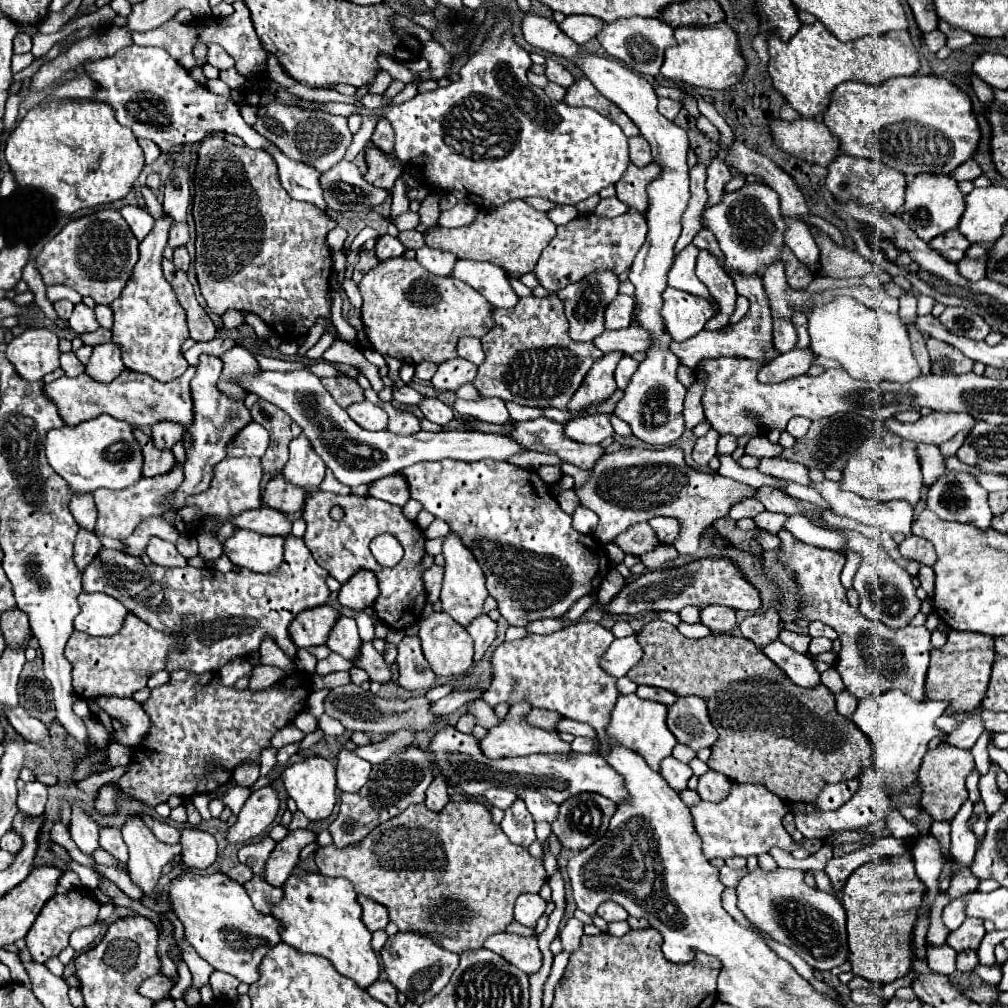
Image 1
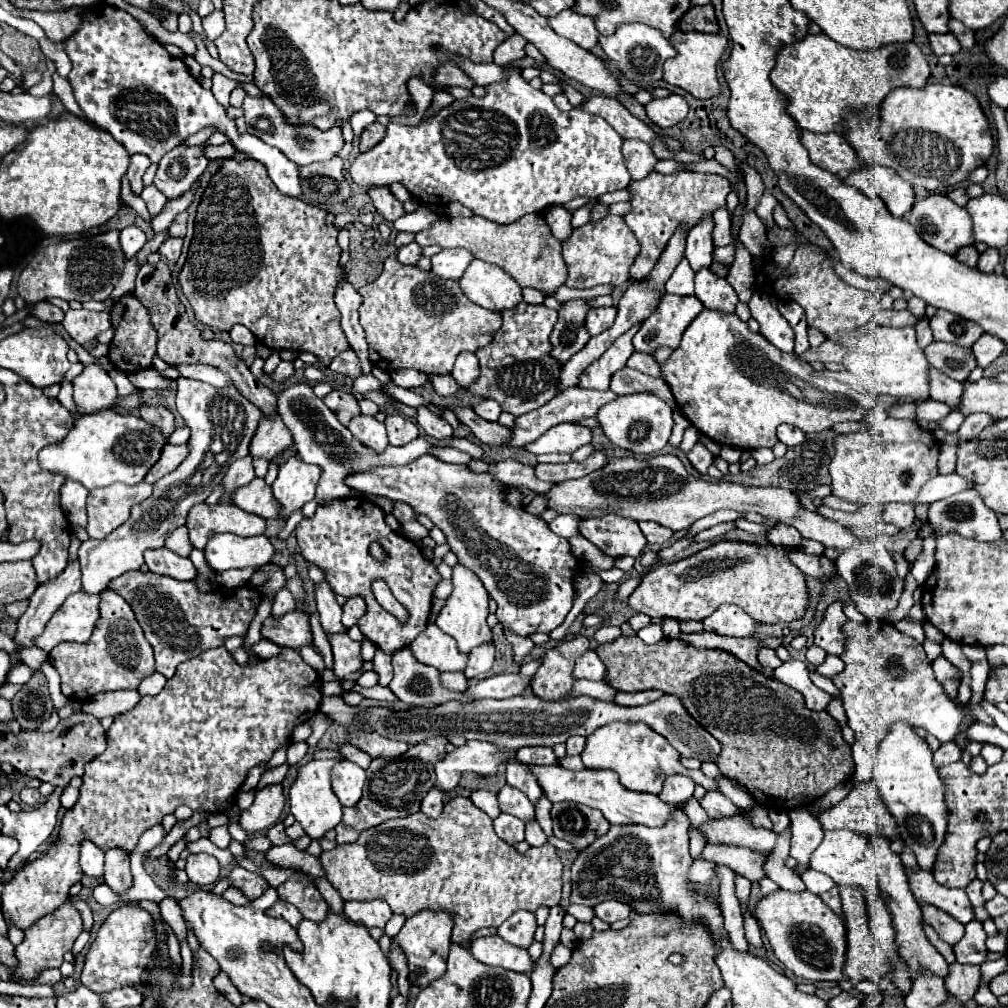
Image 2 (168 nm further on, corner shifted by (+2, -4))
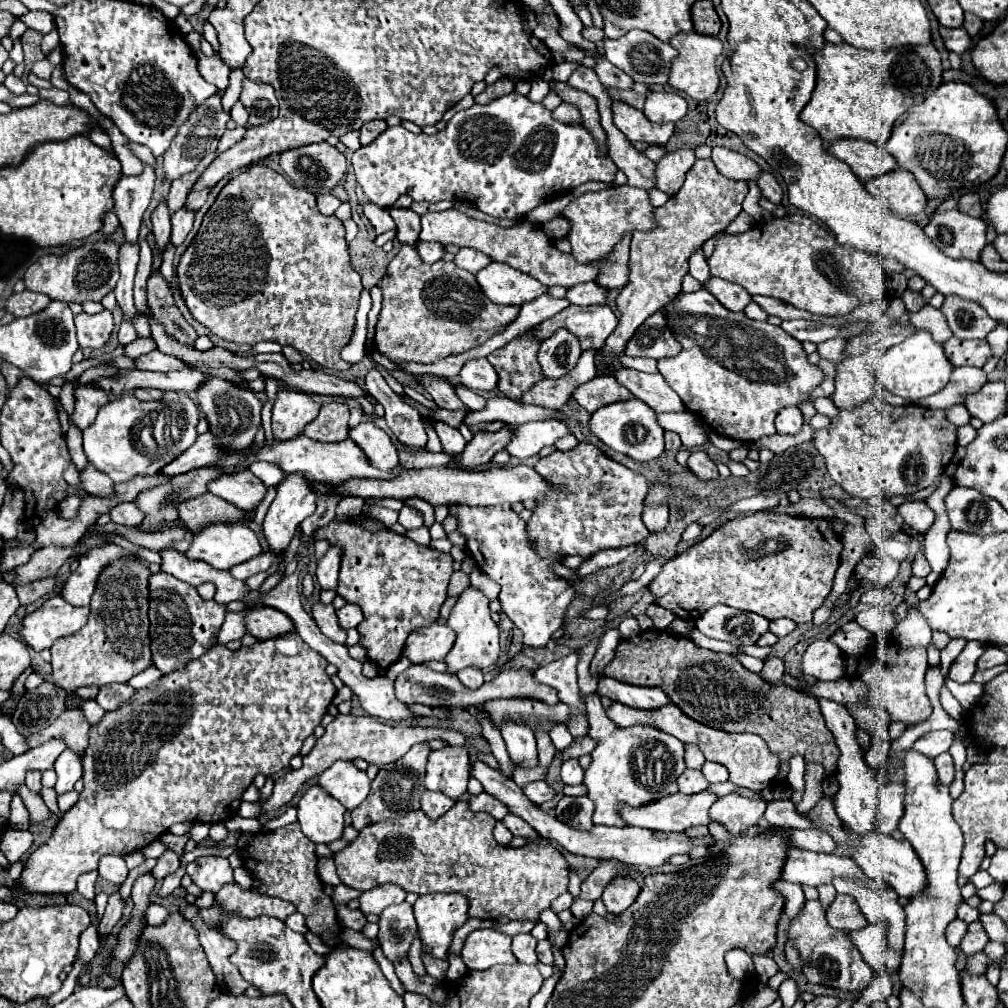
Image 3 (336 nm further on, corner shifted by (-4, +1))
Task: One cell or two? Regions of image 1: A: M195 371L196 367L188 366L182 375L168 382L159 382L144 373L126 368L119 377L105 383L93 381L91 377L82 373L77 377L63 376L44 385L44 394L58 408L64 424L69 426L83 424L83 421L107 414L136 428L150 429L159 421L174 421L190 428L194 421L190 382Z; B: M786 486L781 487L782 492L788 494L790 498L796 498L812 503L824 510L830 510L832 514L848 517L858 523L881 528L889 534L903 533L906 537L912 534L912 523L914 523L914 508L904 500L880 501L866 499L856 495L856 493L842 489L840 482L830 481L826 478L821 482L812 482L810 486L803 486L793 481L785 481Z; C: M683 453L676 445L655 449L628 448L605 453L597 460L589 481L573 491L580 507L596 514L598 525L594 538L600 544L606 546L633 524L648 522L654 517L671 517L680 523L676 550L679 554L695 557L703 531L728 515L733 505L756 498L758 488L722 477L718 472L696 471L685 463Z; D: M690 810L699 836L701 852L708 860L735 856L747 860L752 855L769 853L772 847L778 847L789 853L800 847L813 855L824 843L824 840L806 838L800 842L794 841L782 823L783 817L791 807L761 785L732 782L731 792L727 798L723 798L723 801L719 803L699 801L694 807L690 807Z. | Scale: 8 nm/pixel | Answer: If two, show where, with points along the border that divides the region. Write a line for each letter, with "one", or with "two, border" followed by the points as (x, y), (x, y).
A: one
B: two, border (809, 486), (819, 493), (829, 508)
C: one
D: one

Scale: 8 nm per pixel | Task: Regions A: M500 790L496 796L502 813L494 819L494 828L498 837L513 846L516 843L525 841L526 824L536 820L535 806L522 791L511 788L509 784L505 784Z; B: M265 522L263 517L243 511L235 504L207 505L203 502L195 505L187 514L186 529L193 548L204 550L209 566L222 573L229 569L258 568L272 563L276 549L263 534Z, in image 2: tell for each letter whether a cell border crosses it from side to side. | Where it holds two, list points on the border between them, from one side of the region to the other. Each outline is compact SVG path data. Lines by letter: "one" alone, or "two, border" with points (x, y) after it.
A: two, border (502, 813), (512, 814), (525, 824)
B: two, border (263, 535), (240, 536), (232, 532), (217, 532), (208, 540), (204, 549)

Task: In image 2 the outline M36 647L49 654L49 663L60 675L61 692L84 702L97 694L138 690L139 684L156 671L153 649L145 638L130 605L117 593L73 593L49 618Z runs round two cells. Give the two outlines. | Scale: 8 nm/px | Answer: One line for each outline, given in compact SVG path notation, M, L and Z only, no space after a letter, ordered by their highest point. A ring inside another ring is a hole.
M73 593L49 618L45 632L36 639L36 647L46 653L65 641L87 643L100 617L101 594Z
M109 590L101 593L100 617L89 641L58 643L48 654L49 663L59 672L63 695L82 704L97 694L138 690L144 677L156 671L153 649L130 605L120 595Z

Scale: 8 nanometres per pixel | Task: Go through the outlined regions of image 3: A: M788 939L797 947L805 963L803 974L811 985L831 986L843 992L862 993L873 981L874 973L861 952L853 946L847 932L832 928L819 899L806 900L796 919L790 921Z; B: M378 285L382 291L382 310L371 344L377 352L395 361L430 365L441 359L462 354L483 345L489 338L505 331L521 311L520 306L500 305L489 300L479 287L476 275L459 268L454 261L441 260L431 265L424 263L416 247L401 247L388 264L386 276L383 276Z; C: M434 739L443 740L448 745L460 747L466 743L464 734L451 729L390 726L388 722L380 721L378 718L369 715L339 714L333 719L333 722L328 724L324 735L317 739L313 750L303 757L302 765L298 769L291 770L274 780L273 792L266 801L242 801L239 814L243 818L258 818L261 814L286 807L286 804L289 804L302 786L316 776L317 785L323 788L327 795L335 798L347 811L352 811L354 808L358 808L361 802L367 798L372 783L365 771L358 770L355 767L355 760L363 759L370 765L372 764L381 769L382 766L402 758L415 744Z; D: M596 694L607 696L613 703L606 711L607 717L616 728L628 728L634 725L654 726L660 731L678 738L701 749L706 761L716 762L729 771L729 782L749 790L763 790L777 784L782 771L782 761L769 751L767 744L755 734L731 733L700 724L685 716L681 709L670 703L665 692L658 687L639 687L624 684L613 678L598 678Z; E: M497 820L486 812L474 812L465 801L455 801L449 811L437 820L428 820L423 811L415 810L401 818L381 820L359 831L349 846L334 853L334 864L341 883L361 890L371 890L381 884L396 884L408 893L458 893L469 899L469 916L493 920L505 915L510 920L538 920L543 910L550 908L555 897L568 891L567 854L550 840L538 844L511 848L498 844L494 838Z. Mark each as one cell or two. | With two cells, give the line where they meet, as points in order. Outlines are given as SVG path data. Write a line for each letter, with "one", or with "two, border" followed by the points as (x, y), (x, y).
A: one
B: one
C: two, border (353, 761), (338, 759), (317, 777)
D: two, border (613, 702), (618, 701), (639, 710), (653, 710), (669, 703)
E: one

